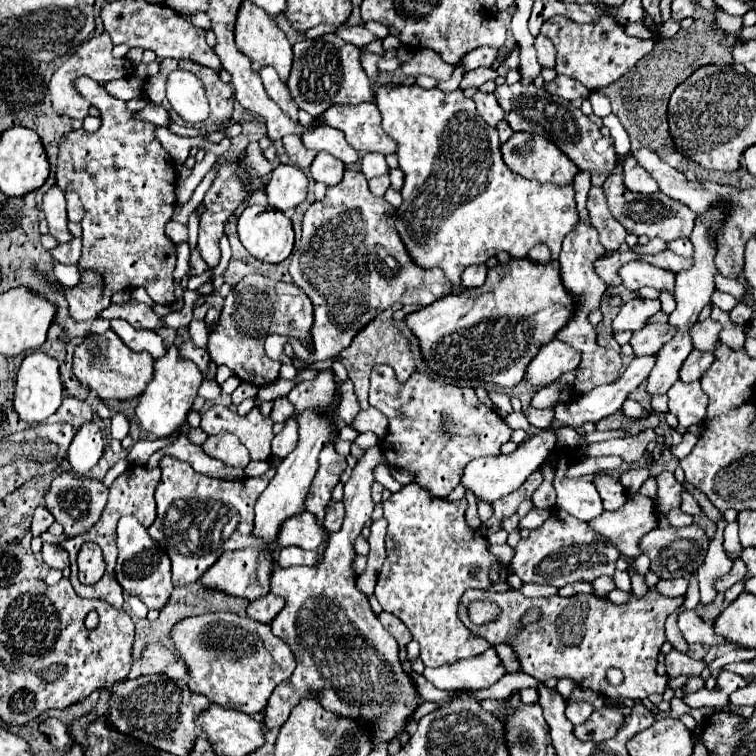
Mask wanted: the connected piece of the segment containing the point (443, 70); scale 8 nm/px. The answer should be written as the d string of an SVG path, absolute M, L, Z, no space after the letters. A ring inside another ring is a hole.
M420 49L416 55L402 65L402 73L408 77L428 75L436 81L448 81L454 71L454 65L448 65L436 51L432 49Z

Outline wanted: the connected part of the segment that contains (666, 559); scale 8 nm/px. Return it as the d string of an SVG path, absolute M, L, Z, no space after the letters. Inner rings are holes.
M690 525L684 529L656 527L642 537L640 551L650 557L650 571L654 571L660 579L688 577L688 575L696 573L696 569L704 563L704 557L708 551L708 537L706 537L704 529L700 529L698 525Z

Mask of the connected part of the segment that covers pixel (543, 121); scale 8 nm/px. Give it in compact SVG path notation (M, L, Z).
M520 83L498 85L494 95L500 107L504 109L504 119L510 123L514 131L528 131L528 133L538 133L542 137L548 137L548 141L552 141L560 151L564 151L568 159L582 171L592 171L592 173L614 171L616 167L614 141L610 137L602 137L596 123L592 123L572 101L564 101L562 97L550 95L548 91L536 85L522 87Z

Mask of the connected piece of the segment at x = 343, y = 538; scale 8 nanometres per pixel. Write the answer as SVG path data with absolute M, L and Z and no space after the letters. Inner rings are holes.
M380 447L368 449L364 453L364 457L358 459L358 465L354 467L350 481L344 485L344 505L346 505L344 523L342 523L340 531L330 535L322 559L310 567L300 565L288 567L288 569L278 568L272 573L270 593L284 597L286 605L272 619L270 627L272 627L272 633L282 637L288 643L288 647L292 649L292 653L296 657L296 669L290 675L290 679L286 679L284 683L280 683L274 689L274 693L268 699L268 705L262 711L264 725L268 729L280 729L286 723L290 711L302 699L314 697L320 701L320 705L324 709L338 713L340 717L354 719L360 725L368 727L370 735L372 735L372 745L376 747L376 745L388 743L390 739L396 739L398 735L406 733L406 727L408 727L414 711L422 703L422 697L418 695L412 677L404 671L404 667L400 663L398 643L378 621L378 615L372 611L368 597L356 587L358 575L354 573L354 559L356 559L354 541L358 539L360 531L364 529L366 521L370 519L370 515L374 511L374 501L370 495L370 487L374 483L372 469L380 463L386 463Z

